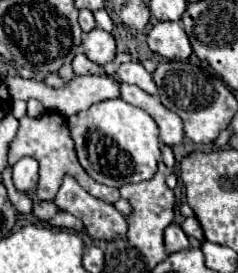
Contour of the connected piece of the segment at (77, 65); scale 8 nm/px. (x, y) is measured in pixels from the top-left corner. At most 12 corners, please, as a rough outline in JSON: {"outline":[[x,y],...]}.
{"outline":[[84,53],[72,61],[76,75],[96,75],[100,67],[92,63]]}

